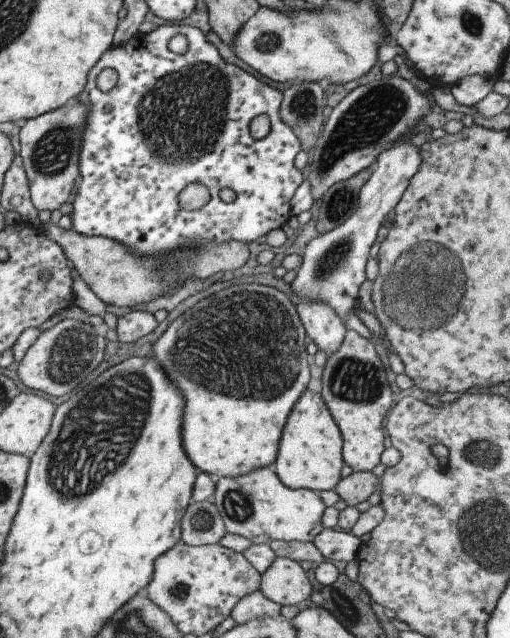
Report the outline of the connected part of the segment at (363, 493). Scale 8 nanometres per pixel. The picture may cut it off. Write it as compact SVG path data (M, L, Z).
M352 472L348 477L339 479L333 490L347 506L354 506L366 501L377 485L377 477L371 472Z

